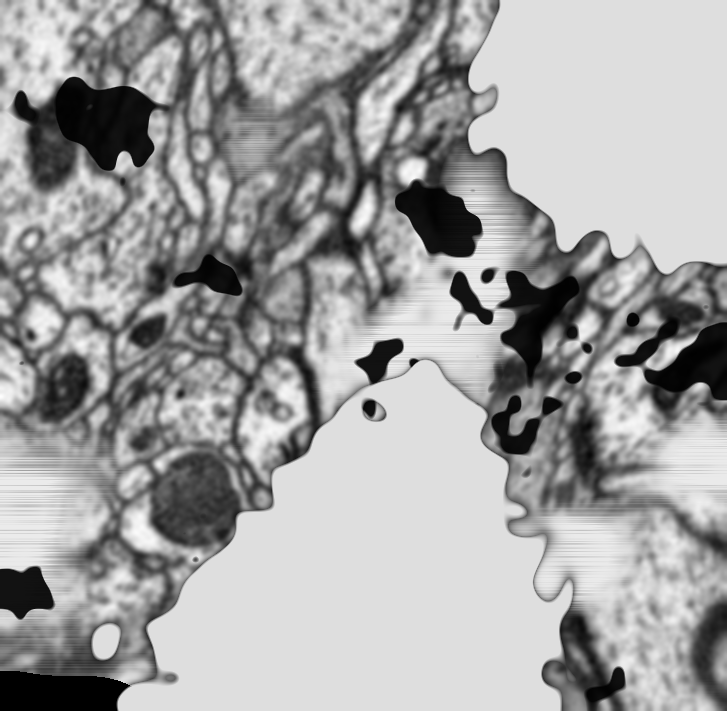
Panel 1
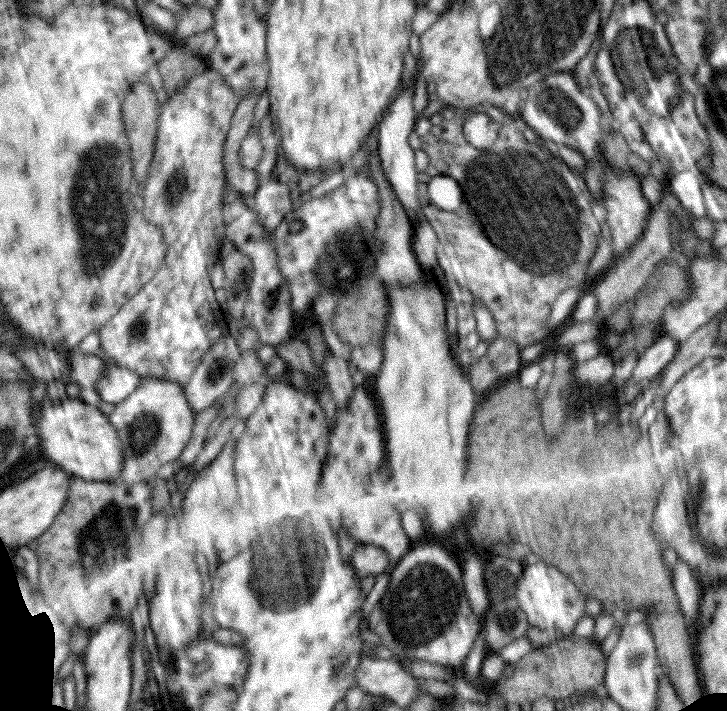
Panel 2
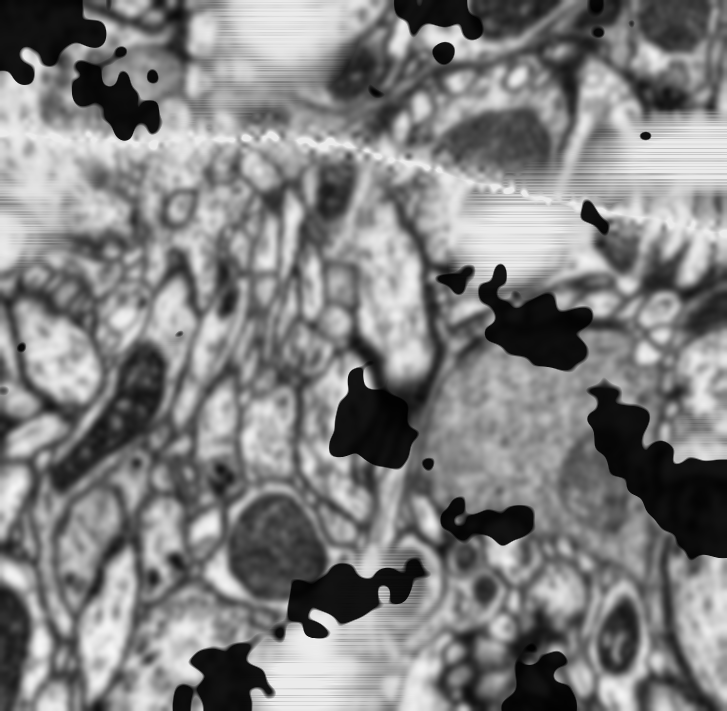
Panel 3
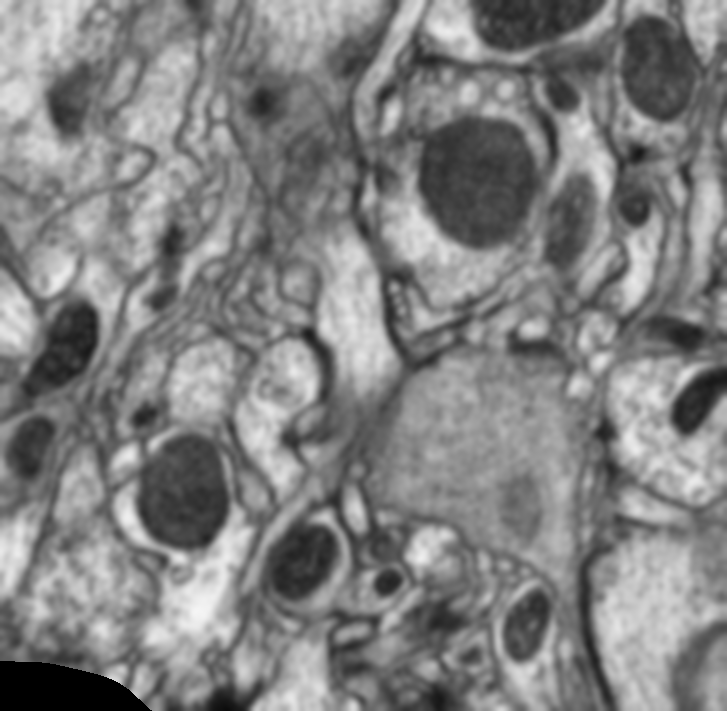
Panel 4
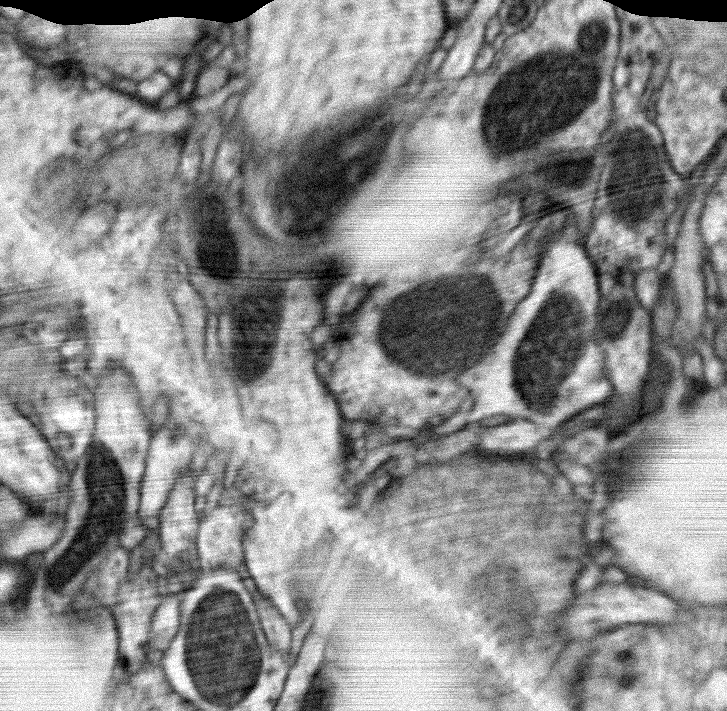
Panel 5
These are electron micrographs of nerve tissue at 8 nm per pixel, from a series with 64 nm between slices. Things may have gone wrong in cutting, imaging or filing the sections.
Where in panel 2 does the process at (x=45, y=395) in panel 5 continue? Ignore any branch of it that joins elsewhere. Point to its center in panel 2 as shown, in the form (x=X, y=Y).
(x=120, y=383)

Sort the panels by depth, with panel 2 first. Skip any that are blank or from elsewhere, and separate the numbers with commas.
2, 1, 4, 3, 5

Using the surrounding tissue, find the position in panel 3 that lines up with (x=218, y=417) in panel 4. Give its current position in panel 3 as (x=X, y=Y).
(x=293, y=476)

